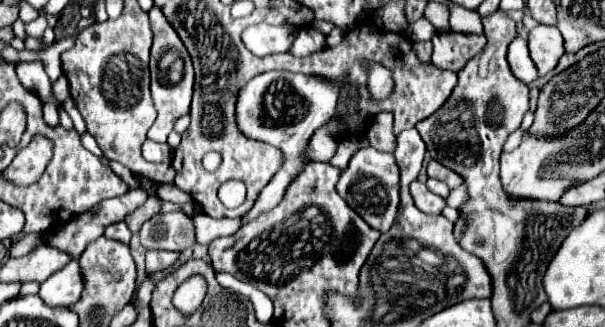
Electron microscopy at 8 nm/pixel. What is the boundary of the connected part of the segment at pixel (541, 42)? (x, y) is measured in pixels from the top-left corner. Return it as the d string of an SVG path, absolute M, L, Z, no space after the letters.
M536 25L530 31L528 47L540 75L552 71L558 65L558 59L564 55L564 39L556 25Z

